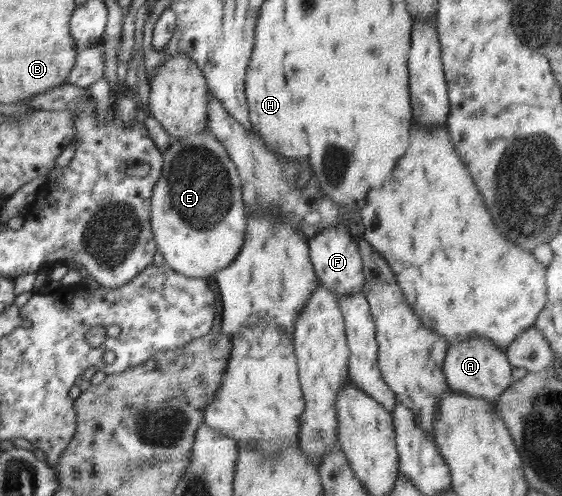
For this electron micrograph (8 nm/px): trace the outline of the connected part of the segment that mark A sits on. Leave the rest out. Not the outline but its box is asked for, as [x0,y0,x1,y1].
[443,337,512,401]

